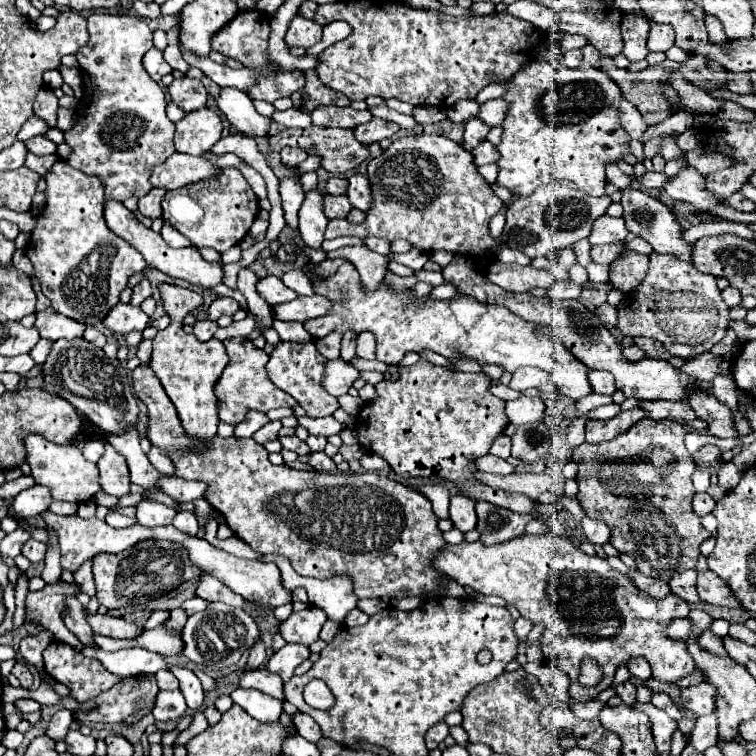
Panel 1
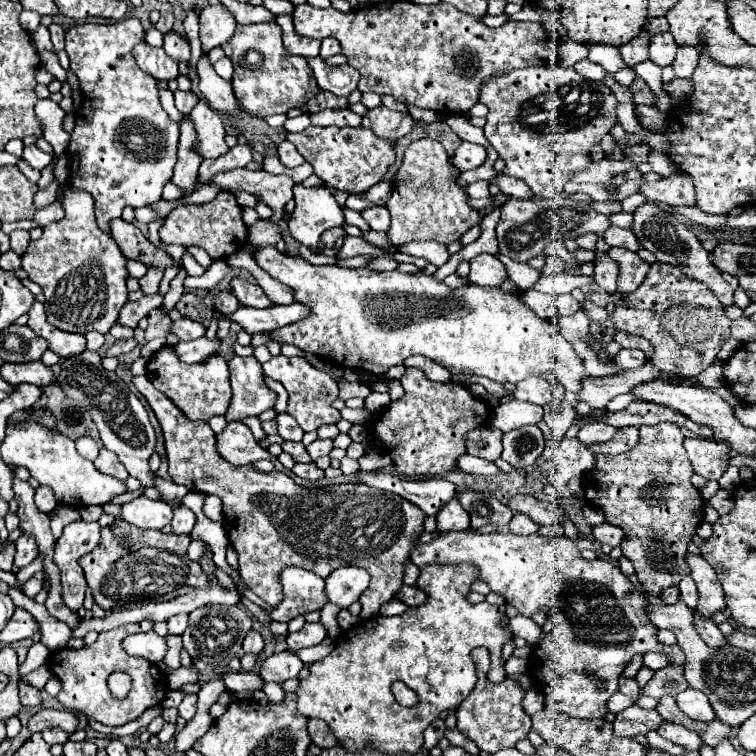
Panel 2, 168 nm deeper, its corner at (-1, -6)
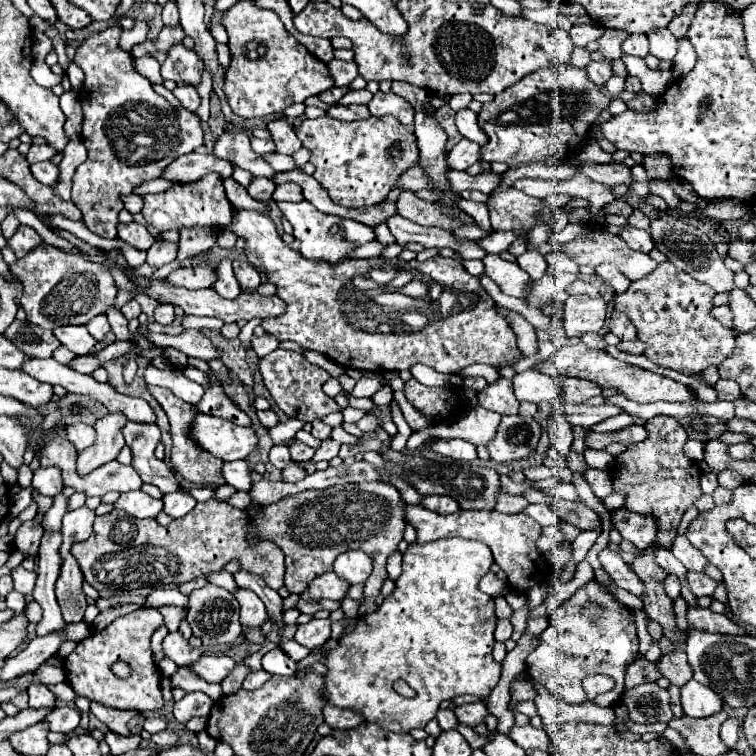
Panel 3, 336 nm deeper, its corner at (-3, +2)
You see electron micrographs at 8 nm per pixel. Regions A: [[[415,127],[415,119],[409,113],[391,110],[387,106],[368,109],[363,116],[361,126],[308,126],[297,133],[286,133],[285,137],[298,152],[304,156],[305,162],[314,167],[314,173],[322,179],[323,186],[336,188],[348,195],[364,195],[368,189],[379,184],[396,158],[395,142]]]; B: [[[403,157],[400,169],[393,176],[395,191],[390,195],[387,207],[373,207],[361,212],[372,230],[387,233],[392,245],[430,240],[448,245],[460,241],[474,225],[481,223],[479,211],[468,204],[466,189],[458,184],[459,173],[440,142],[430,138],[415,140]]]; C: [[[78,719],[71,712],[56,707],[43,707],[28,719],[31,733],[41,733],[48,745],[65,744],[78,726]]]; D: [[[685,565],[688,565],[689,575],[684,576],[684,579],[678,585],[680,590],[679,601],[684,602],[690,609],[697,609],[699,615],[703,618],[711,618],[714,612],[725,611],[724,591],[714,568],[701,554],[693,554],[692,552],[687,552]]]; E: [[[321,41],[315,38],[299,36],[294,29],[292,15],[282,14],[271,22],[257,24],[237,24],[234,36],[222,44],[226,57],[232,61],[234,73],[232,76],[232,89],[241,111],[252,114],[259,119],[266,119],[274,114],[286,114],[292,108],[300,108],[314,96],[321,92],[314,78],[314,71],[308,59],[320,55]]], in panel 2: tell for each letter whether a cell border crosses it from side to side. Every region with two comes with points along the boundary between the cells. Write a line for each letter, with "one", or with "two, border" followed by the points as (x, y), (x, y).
A: two, border (361, 126), (369, 127), (380, 137), (394, 142)
B: two, border (387, 207), (386, 210), (390, 216), (390, 226), (387, 232)
C: two, border (41, 733), (46, 727), (57, 726), (69, 735)
D: two, border (689, 575), (697, 589), (697, 608)
E: two, border (276, 20), (282, 31), (282, 44), (292, 53), (302, 55), (307, 59)

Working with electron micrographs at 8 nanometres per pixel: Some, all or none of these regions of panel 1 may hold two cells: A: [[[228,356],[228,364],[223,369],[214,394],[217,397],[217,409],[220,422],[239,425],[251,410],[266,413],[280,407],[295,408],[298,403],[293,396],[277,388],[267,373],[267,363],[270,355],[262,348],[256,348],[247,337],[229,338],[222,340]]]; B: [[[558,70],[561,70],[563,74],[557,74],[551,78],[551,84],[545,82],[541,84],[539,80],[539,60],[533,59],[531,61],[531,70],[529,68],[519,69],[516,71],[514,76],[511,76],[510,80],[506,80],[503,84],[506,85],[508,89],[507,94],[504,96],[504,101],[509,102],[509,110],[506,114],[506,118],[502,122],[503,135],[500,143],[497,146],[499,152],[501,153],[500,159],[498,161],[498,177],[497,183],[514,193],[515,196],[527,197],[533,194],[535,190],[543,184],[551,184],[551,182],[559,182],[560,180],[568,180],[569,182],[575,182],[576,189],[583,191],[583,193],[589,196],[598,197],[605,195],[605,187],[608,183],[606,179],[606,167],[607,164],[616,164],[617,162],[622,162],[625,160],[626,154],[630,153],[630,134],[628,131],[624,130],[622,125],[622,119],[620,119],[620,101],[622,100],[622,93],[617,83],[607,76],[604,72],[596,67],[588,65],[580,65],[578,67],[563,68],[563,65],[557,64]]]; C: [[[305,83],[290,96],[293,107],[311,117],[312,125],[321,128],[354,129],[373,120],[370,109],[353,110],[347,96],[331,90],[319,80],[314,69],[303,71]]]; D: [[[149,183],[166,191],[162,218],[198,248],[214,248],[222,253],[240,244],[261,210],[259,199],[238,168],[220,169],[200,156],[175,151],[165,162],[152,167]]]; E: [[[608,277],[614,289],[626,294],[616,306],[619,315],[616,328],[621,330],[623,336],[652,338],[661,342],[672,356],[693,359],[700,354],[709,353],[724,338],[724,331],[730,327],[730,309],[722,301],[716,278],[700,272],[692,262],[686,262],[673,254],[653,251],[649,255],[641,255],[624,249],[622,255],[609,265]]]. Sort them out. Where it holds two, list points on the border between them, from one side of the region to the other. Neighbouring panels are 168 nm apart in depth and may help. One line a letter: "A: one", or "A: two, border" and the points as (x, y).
A: one
B: one
C: two, border (349, 107), (331, 104), (318, 105), (309, 114)
D: two, border (220, 169), (217, 174), (166, 191)
E: two, border (648, 255), (649, 264), (644, 277), (626, 295)

